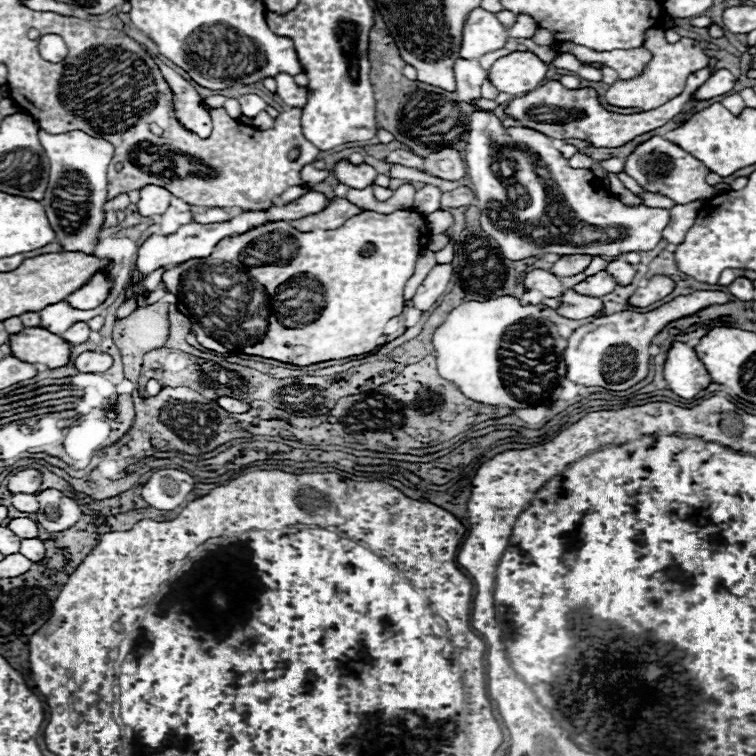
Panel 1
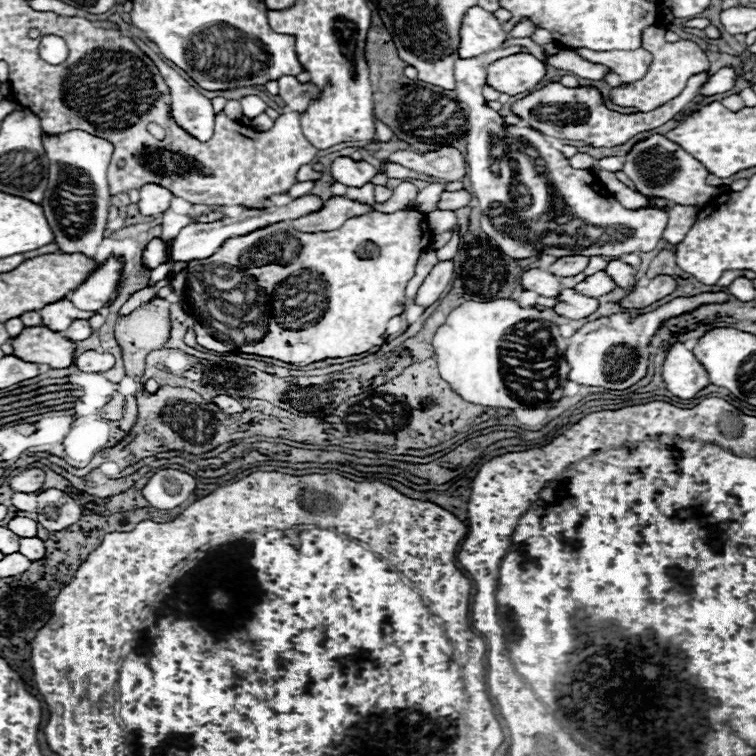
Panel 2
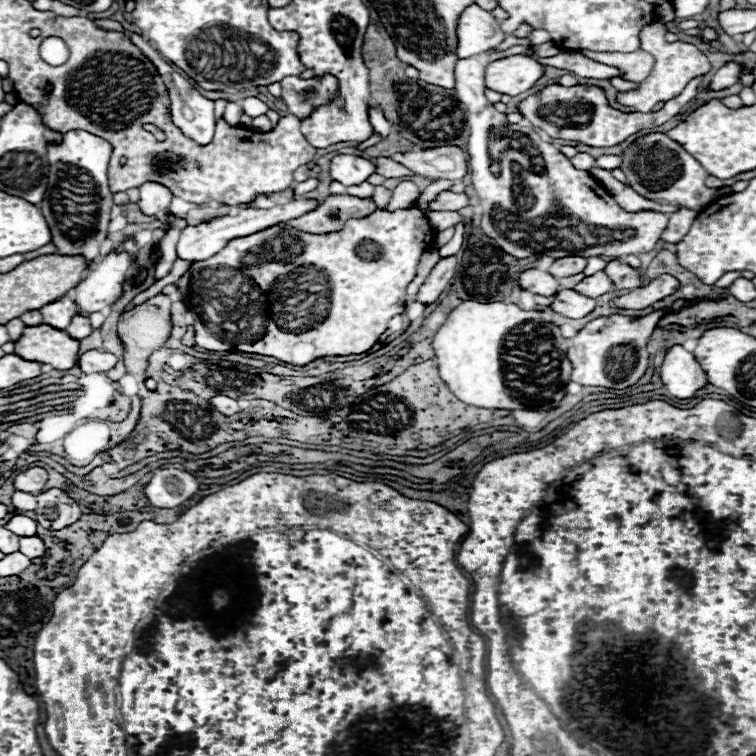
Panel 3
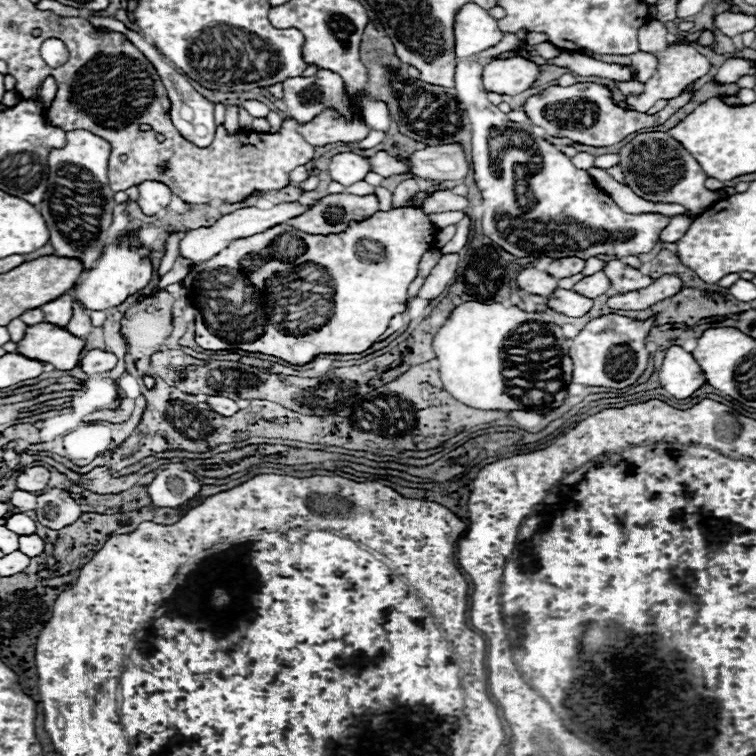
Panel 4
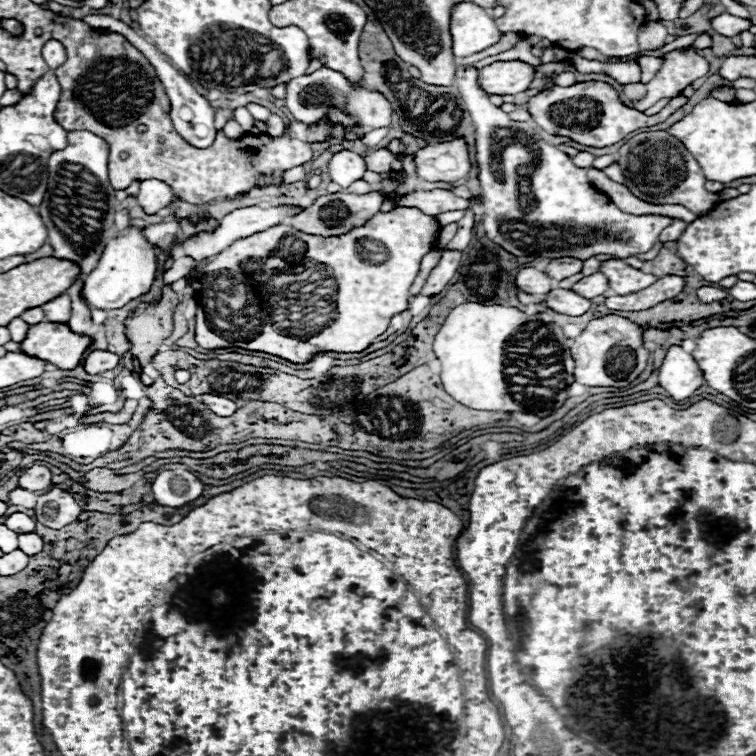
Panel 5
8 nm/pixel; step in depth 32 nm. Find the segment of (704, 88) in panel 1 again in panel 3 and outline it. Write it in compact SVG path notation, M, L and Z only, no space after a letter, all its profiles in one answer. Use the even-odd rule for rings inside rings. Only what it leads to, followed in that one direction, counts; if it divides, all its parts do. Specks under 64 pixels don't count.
M730 62L730 64L722 66L722 68L712 76L708 88L710 88L710 90L724 90L724 88L730 88L732 84L738 82L740 74L742 74L740 66L734 64L734 62Z

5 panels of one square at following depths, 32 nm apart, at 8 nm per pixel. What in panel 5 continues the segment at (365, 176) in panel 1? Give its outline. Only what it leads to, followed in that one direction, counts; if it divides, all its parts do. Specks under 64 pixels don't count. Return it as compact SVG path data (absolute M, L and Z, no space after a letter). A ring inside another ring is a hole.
M342 150L342 152L332 156L328 174L330 174L332 182L340 184L342 188L348 188L352 182L360 180L366 170L368 168L366 168L366 162L362 156L354 154L350 150Z

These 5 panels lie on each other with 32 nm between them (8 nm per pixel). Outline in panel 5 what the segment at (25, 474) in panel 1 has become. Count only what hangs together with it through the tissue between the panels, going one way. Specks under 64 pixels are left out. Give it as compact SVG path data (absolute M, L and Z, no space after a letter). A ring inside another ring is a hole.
M32 466L22 472L22 476L18 478L18 486L30 492L36 492L36 490L48 488L50 478L52 478L52 472L46 466Z

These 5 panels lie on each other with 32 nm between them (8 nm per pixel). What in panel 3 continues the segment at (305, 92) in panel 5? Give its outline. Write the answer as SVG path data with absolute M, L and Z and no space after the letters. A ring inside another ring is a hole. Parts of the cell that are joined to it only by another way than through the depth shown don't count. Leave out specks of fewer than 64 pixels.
M326 76L322 82L316 80L300 80L300 78L282 78L282 102L286 104L288 112L308 118L308 112L316 104L324 104L328 96L336 90L336 78ZM370 108L370 122L372 122L374 130L376 130L382 138L386 138L386 136L390 134L390 124L388 124L386 118L382 116L382 112L378 112L376 108Z

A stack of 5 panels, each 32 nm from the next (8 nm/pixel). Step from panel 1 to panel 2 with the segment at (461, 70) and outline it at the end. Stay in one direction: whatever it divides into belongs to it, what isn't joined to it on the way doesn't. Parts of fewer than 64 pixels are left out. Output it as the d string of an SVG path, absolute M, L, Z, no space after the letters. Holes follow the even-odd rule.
M458 58L454 64L456 76L456 96L460 102L468 104L470 114L470 132L466 146L466 164L468 176L472 182L472 192L478 198L482 208L482 230L496 240L498 248L514 258L530 256L612 256L618 258L630 252L650 252L662 238L662 232L668 224L668 212L662 208L638 208L628 210L600 184L600 180L590 170L576 170L568 164L568 158L562 156L538 130L528 126L504 126L504 118L484 106L482 86L486 82L486 68L478 58Z

